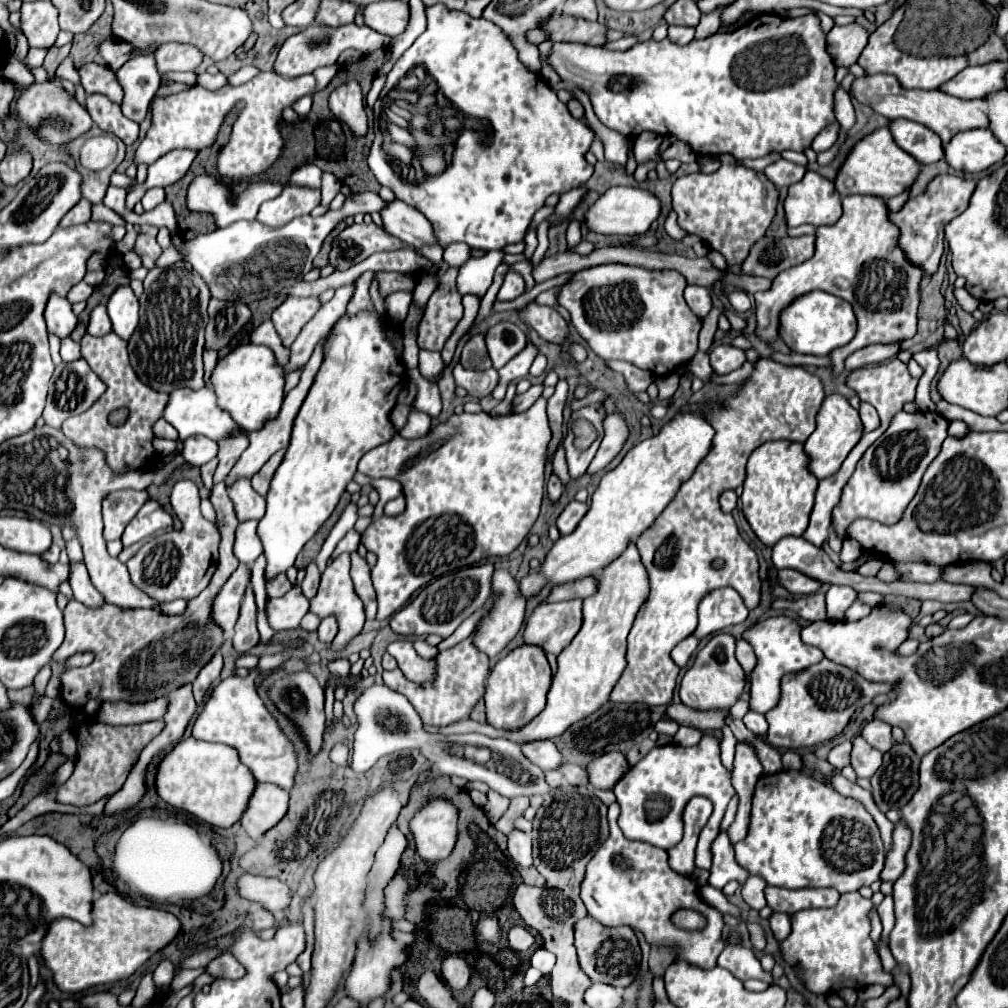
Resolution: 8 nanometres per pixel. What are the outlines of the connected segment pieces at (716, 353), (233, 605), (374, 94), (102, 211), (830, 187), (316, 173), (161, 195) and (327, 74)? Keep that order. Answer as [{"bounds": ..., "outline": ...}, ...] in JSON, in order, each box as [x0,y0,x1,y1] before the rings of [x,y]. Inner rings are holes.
[{"bounds":[709,345,745,375],"outline":[[[731,345],[713,347],[709,356],[710,365],[717,375],[727,375],[745,363],[745,353]]]},{"bounds":[213,567,251,635],"outline":[[[237,567],[213,603],[213,619],[217,625],[225,629],[225,635],[233,633],[237,615],[241,611],[241,599],[245,597],[249,585],[251,585],[251,569]]]},{"bounds":[367,75,387,107],"outline":[[[381,75],[379,79],[375,79],[375,81],[373,81],[373,87],[371,87],[369,95],[367,95],[367,103],[369,103],[369,107],[373,107],[373,103],[377,101],[379,93],[383,91],[383,85],[385,85],[385,81],[387,81],[387,75]]]},{"bounds":[91,204,126,227],"outline":[[[94,204],[92,206],[91,220],[109,222],[113,226],[118,226],[118,224],[121,224],[124,227],[126,226],[126,222],[116,212],[103,204]]]},{"bounds":[785,171,841,227],"outline":[[[807,171],[805,177],[789,187],[787,199],[785,199],[785,221],[787,227],[799,227],[799,225],[833,225],[839,217],[841,217],[841,195],[837,193],[835,185],[831,181],[827,181],[825,177],[821,177],[815,171]]]},{"bounds":[291,165,321,189],"outline":[[[305,165],[301,169],[295,169],[291,183],[307,189],[321,189],[321,169],[315,165]]]},{"bounds":[141,187,165,211],"outline":[[[155,187],[155,189],[147,189],[145,195],[143,195],[143,199],[141,199],[145,211],[155,209],[155,207],[161,205],[163,201],[165,201],[165,191],[163,191],[163,189],[157,189],[157,187]]]},{"bounds":[313,65,338,92],"outline":[[[338,65],[316,69],[313,72],[313,76],[317,81],[316,92],[324,89],[332,80],[332,78],[337,74],[338,70]]]}]

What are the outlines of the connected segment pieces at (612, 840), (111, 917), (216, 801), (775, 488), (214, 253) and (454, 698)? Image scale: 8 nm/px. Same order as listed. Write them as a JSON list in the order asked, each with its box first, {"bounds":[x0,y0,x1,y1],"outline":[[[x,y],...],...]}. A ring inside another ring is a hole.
[{"bounds":[581,805,741,969],"outline":[[[609,805],[609,839],[599,847],[587,865],[587,875],[581,885],[581,899],[593,919],[607,927],[629,925],[641,931],[651,947],[673,947],[677,961],[687,961],[701,969],[713,969],[717,957],[729,945],[741,945],[741,935],[737,931],[723,937],[721,913],[707,905],[699,895],[699,885],[693,877],[681,875],[667,865],[667,851],[653,847],[649,843],[639,843],[627,839],[619,825],[619,805]],[[687,907],[703,913],[707,917],[707,927],[703,933],[683,933],[669,919],[677,909]]]},{"bounds":[41,893,181,993],"outline":[[[105,893],[93,903],[93,925],[85,927],[73,919],[51,923],[43,939],[41,957],[53,971],[55,983],[65,993],[83,993],[87,989],[129,979],[155,953],[165,949],[181,931],[181,921],[163,909],[137,907],[117,893]]]},{"bounds":[157,737,257,827],"outline":[[[193,737],[179,741],[161,761],[157,771],[157,793],[165,803],[183,809],[213,827],[233,827],[241,821],[253,795],[257,779],[239,763],[237,749],[221,743],[197,741]]]},{"bounds":[741,441,819,545],"outline":[[[767,441],[749,455],[741,503],[745,519],[761,543],[775,545],[787,535],[801,537],[805,533],[819,483],[811,473],[809,463],[811,459],[805,453],[803,443],[795,441]]]},{"bounds":[173,193,387,303],"outline":[[[355,193],[345,201],[341,211],[329,211],[323,217],[297,217],[283,229],[263,229],[257,221],[239,221],[191,241],[173,237],[173,245],[183,247],[185,261],[189,261],[205,279],[215,299],[241,299],[245,303],[253,303],[303,279],[303,275],[311,271],[309,263],[313,263],[313,257],[319,253],[323,239],[341,219],[357,213],[381,213],[385,203],[387,201],[383,201],[377,193]]]},{"bounds":[383,629,491,727],"outline":[[[477,629],[459,645],[455,645],[447,651],[441,651],[437,655],[437,659],[435,659],[437,661],[435,681],[431,685],[417,687],[417,683],[409,683],[409,679],[405,679],[401,669],[383,673],[383,681],[387,683],[387,687],[403,693],[413,703],[413,707],[417,709],[417,713],[421,715],[425,725],[447,727],[451,723],[463,721],[471,715],[477,701],[483,699],[485,681],[487,681],[491,667],[489,667],[489,657],[483,651],[477,651],[477,647],[473,647],[473,635],[477,635]]]}]

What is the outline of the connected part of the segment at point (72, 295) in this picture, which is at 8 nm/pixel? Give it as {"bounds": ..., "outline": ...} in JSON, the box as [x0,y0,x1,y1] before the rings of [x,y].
{"bounds":[67,281,93,303],"outline":[[[81,281],[81,283],[77,283],[77,285],[73,285],[71,287],[71,291],[67,293],[67,299],[71,301],[71,303],[77,303],[77,301],[87,301],[87,297],[93,293],[93,287],[91,285],[87,285],[85,281]]]}

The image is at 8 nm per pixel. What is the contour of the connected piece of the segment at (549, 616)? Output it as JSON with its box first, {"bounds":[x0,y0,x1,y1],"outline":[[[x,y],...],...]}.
{"bounds":[523,599,581,655],"outline":[[[573,599],[537,607],[523,629],[525,643],[559,655],[581,629],[581,605],[581,599]]]}

